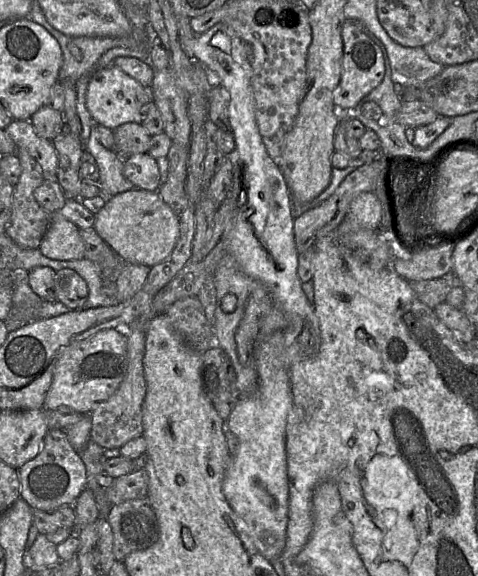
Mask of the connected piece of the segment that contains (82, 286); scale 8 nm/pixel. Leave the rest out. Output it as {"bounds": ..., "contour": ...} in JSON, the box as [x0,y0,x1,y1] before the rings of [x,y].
{"bounds":[53,268,87,310],"contour":[[[68,268],[55,271],[53,282],[56,301],[70,310],[78,310],[87,300],[87,283],[75,271]]]}

